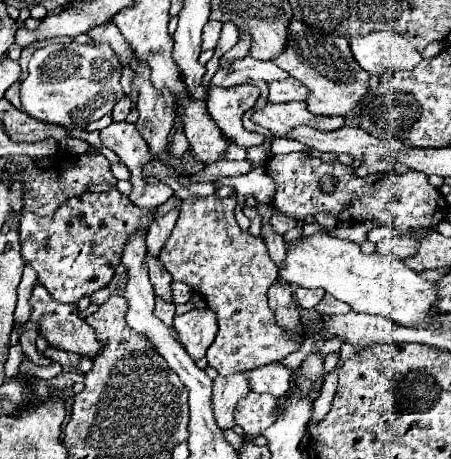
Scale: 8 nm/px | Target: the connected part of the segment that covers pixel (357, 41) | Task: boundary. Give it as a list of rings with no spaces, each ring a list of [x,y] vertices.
[[[370,32],[364,36],[346,36],[356,62],[370,74],[384,70],[410,70],[422,58],[420,52],[398,32]]]

